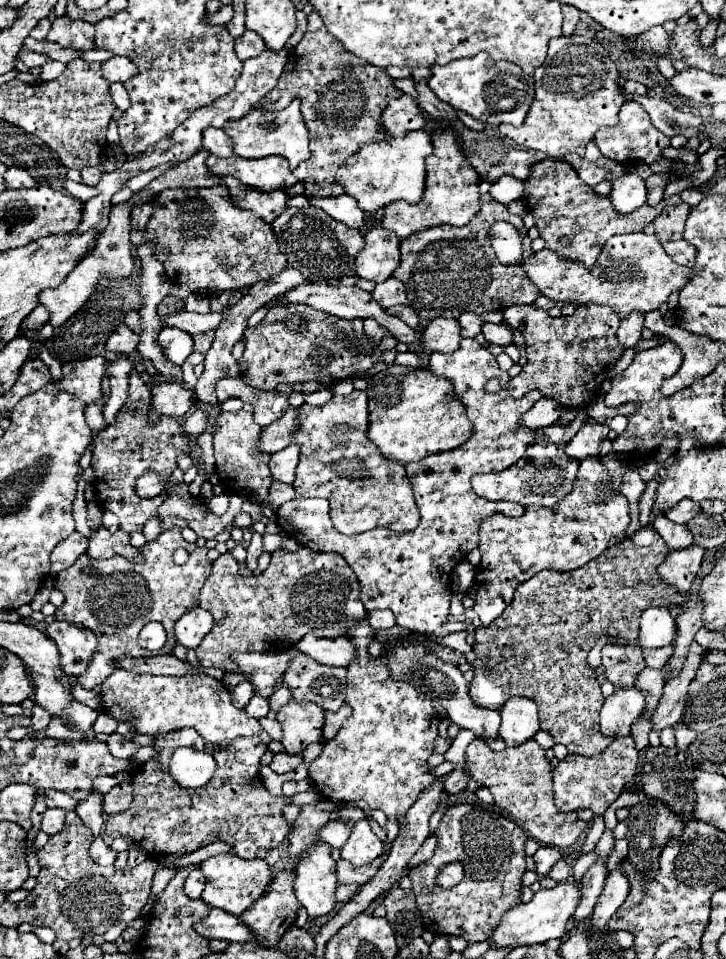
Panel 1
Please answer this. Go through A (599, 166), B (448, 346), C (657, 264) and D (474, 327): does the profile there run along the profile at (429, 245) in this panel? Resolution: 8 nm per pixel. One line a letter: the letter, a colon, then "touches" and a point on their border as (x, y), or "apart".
A: apart
B: touches (441, 317)
C: touches (529, 280)
D: touches (470, 312)

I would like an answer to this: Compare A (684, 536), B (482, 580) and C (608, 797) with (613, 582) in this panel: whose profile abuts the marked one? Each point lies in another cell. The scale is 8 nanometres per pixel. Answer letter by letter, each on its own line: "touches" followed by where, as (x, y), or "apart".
A: touches (660, 536)
B: touches (552, 570)
C: touches (592, 755)

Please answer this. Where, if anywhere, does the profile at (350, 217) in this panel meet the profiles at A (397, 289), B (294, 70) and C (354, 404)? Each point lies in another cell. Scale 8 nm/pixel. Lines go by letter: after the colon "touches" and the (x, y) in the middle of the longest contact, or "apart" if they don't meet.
A: apart
B: touches (320, 197)
C: apart

